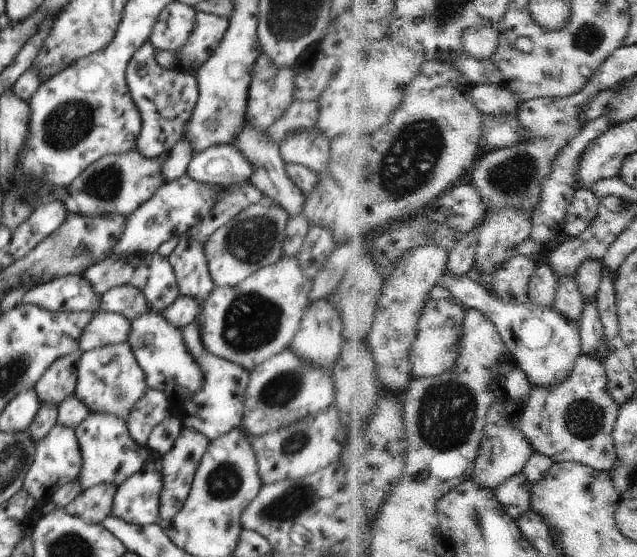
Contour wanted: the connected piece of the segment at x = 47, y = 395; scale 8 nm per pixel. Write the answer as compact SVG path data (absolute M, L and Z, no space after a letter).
M73 350L71 354L53 362L35 384L35 392L39 404L49 402L58 406L65 402L65 398L75 394L78 374L77 363L82 355L82 350Z

